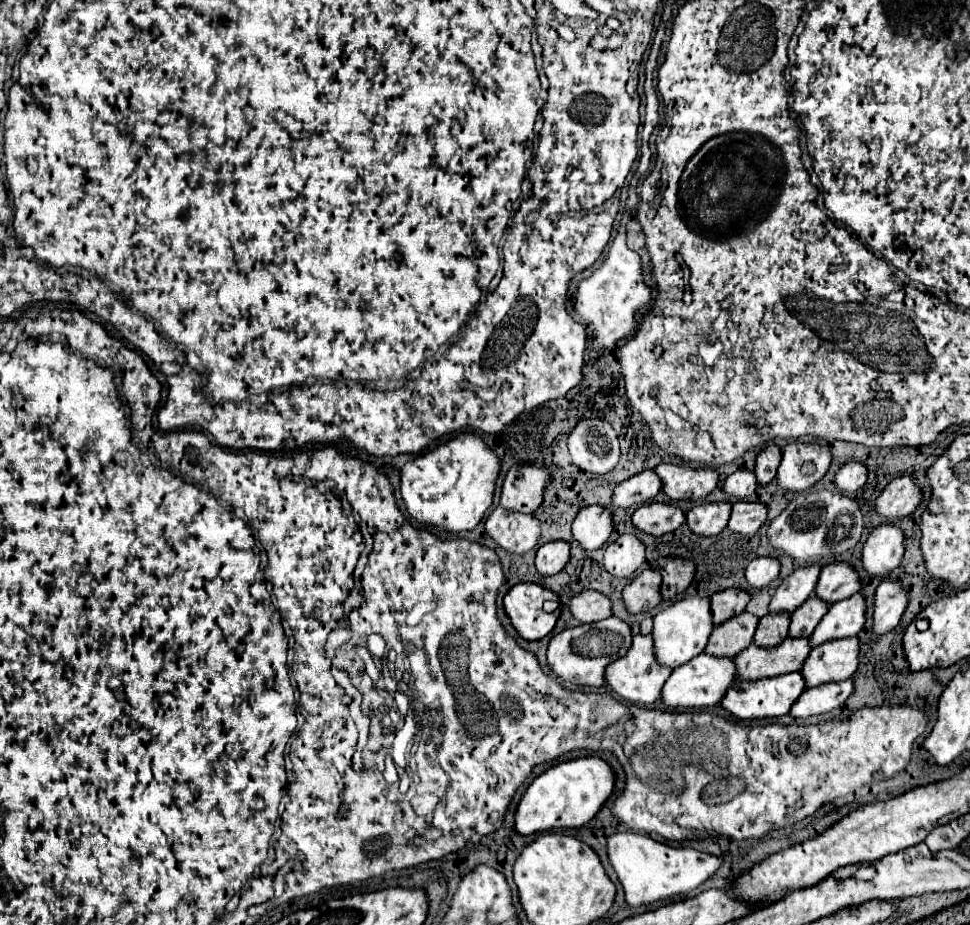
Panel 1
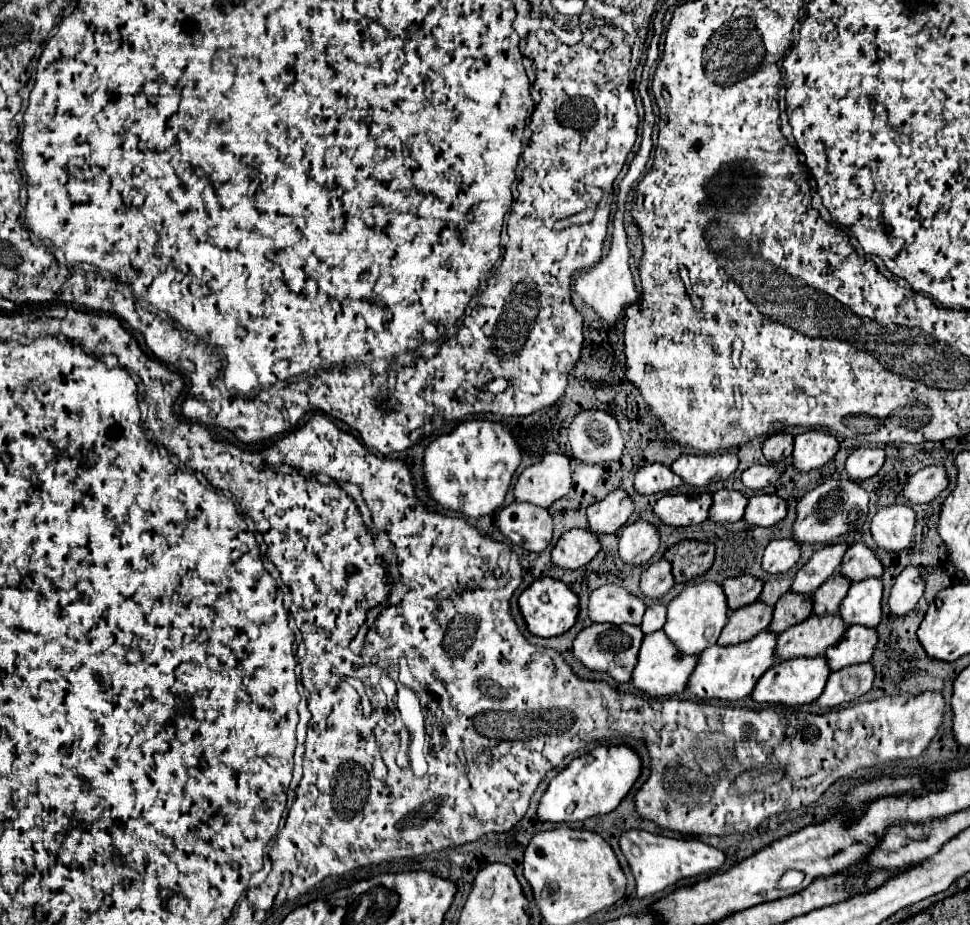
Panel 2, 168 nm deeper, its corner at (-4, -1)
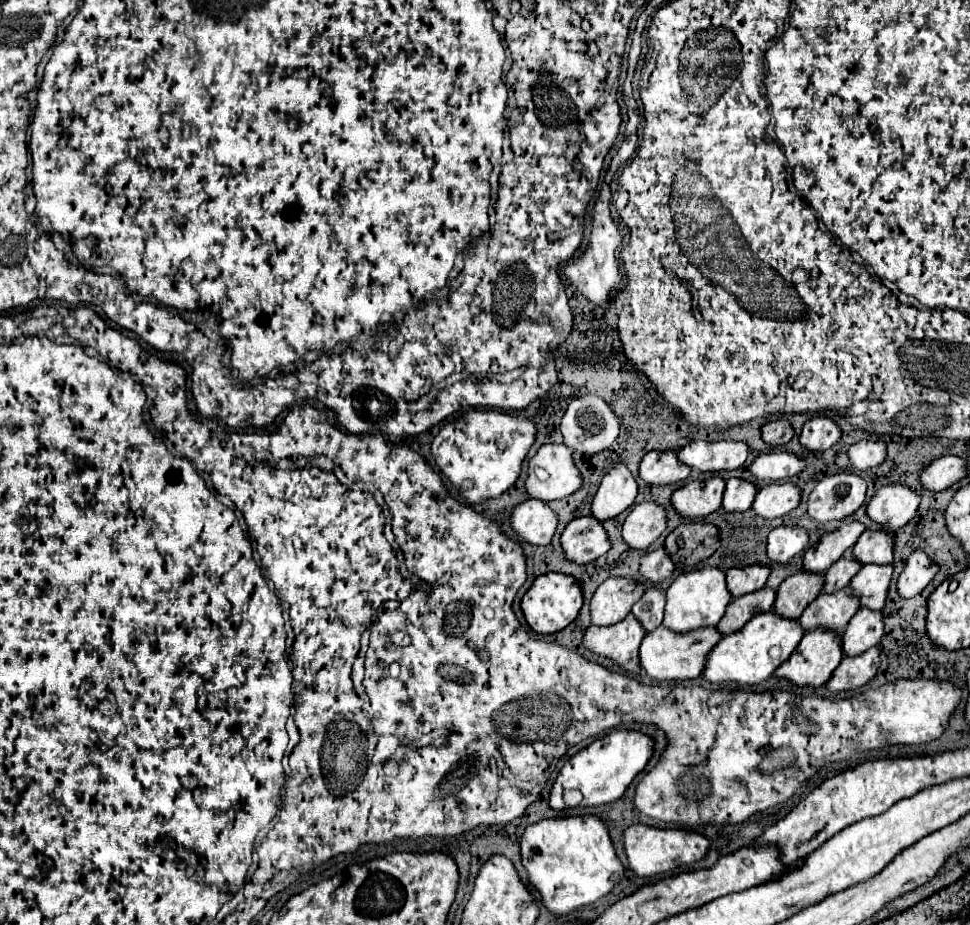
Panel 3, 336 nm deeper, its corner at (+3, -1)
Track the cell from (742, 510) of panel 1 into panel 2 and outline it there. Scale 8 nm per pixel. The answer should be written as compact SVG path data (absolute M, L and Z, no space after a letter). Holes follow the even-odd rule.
M755 494L745 510L745 520L753 526L773 526L785 516L787 502L777 494Z

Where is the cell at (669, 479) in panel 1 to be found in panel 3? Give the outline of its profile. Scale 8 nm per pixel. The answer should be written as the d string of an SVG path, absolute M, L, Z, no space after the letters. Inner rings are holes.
M718 440L718 442L690 442L678 452L678 460L700 472L736 470L744 464L748 446L744 442Z

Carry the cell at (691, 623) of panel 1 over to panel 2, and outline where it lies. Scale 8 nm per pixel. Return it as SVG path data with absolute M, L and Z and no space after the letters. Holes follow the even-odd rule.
M699 582L687 586L679 596L675 596L669 602L667 622L665 622L665 634L671 638L671 642L677 646L683 654L701 654L705 648L713 646L727 622L729 606L725 592L721 584L717 582Z

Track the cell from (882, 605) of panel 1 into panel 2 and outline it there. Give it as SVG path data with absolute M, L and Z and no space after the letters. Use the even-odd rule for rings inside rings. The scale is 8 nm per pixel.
M909 564L903 568L903 572L897 576L891 594L889 594L889 608L893 616L905 616L915 608L919 598L923 596L925 580L921 578L921 572L917 566Z

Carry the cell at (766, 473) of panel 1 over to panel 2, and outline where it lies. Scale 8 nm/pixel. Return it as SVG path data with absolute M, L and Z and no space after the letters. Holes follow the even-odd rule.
M777 432L763 442L763 454L767 460L783 460L793 452L793 434Z

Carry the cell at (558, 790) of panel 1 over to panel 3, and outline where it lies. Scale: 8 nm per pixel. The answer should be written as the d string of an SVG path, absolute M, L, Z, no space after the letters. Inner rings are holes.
M616 730L604 738L594 740L590 746L586 746L576 756L572 756L562 768L562 774L558 774L550 790L550 800L548 800L550 808L564 810L562 802L564 788L580 790L584 796L582 806L604 806L616 802L626 792L628 784L644 770L650 754L652 754L652 740L640 732Z

